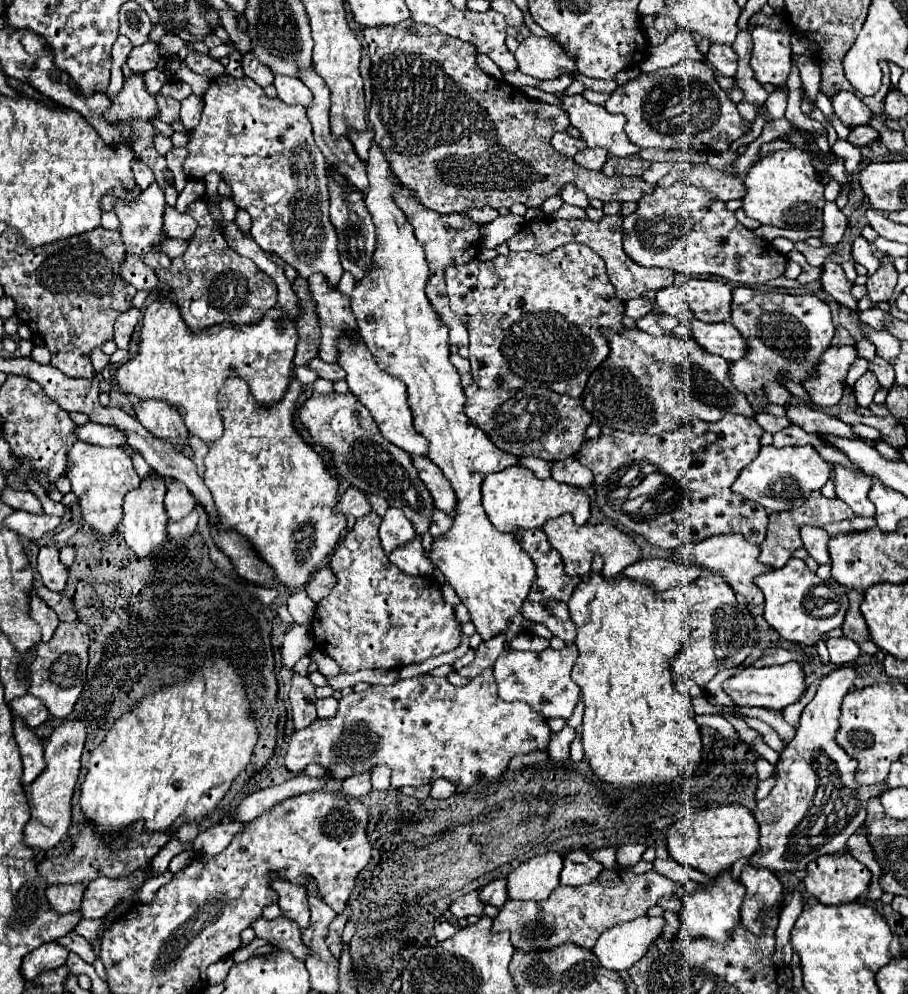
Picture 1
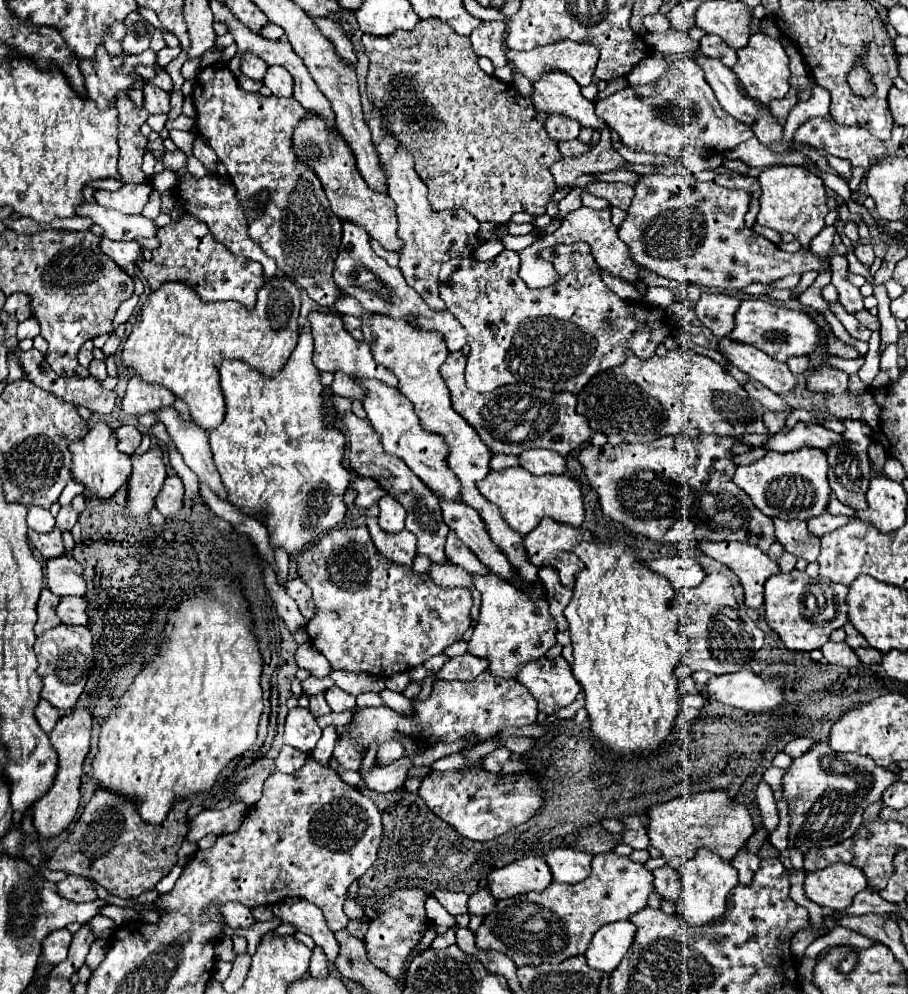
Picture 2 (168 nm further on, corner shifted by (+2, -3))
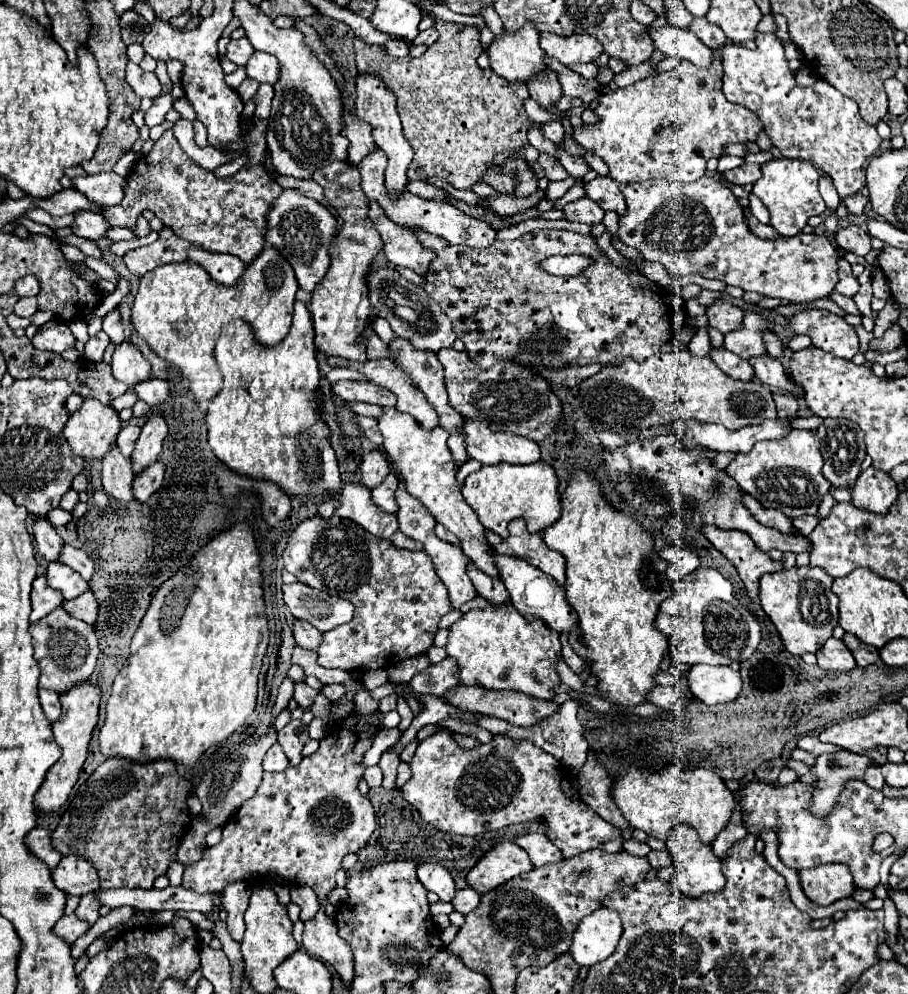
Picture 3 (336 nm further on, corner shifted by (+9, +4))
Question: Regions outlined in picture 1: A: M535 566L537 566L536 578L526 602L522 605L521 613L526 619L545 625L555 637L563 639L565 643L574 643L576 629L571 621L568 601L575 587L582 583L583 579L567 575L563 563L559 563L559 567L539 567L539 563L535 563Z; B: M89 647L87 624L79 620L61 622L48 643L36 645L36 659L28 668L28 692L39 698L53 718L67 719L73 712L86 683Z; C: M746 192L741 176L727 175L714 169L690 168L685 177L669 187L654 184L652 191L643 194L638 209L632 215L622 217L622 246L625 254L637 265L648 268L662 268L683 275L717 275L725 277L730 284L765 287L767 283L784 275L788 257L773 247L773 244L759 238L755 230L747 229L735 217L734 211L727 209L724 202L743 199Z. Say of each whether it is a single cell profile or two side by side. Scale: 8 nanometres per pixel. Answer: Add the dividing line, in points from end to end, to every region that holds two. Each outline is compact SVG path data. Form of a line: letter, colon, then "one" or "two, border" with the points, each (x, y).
A: one
B: one
C: two, border (684, 177), (704, 189), (723, 202)

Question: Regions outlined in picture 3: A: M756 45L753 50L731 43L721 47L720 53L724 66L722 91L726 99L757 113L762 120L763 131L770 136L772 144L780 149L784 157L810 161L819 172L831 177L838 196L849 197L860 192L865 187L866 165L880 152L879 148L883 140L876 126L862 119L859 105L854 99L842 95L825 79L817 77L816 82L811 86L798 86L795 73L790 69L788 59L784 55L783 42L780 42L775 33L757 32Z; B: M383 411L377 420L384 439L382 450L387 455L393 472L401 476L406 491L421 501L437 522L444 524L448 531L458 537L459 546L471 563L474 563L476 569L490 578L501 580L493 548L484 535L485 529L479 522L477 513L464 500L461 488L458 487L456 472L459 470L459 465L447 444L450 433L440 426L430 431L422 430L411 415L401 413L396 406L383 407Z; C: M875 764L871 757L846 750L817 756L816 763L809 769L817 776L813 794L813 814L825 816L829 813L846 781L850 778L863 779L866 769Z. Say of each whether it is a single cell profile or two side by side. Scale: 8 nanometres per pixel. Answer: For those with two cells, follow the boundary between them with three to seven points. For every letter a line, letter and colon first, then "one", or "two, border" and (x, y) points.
A: one
B: one
C: one

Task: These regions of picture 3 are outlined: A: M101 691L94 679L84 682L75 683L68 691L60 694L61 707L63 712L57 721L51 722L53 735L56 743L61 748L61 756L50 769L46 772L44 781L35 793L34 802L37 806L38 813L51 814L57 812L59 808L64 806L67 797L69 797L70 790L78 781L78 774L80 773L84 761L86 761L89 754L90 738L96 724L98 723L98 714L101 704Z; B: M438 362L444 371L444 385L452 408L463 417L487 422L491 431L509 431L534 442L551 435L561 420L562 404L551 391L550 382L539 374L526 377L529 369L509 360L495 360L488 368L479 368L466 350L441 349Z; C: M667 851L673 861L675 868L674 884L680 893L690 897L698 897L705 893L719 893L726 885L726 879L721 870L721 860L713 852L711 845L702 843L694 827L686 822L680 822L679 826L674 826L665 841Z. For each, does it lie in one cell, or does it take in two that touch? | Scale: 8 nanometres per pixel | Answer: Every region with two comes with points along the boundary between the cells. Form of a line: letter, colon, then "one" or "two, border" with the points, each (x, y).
A: one
B: one
C: one

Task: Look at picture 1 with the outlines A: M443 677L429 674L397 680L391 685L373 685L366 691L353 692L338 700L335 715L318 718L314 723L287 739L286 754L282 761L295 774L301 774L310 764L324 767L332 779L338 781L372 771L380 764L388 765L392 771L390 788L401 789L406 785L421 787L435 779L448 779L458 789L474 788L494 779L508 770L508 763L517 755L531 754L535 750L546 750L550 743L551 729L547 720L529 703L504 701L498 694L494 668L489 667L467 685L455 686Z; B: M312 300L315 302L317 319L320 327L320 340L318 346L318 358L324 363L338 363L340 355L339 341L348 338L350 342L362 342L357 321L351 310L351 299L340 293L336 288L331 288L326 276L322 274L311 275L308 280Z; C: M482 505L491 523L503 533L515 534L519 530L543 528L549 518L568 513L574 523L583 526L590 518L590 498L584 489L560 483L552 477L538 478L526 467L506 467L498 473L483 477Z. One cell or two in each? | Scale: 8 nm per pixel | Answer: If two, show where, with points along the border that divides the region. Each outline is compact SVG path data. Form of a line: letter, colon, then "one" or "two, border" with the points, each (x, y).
A: one
B: one
C: one

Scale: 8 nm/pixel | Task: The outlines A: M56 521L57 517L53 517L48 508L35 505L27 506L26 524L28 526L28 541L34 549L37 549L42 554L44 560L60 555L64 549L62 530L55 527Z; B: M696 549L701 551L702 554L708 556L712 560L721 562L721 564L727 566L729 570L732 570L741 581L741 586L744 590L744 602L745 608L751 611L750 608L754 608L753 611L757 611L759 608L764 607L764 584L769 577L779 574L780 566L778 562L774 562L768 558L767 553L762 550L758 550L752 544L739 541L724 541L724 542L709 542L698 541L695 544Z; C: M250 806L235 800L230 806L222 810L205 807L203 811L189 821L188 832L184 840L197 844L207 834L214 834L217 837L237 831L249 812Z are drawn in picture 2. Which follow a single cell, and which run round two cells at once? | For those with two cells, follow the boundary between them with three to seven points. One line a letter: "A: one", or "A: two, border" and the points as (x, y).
A: two, border (55, 527), (45, 532), (31, 528), (28, 529)
B: one
C: one

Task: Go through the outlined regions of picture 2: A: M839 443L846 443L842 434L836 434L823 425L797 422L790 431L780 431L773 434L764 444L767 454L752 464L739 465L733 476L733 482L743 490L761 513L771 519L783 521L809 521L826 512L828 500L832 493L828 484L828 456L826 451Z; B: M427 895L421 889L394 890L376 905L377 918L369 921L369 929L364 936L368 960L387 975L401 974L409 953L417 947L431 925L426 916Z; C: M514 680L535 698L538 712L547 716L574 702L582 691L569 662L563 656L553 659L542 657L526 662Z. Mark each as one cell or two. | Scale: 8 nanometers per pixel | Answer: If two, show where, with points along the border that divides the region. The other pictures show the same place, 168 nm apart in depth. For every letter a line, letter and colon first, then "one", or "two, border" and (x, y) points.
A: two, border (768, 451), (792, 451), (803, 446), (810, 446), (825, 451)
B: one
C: one

